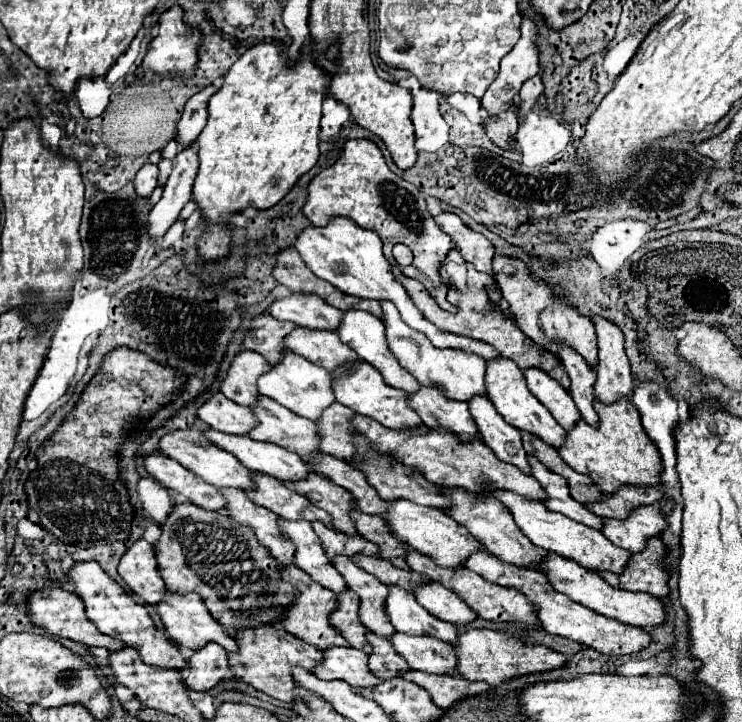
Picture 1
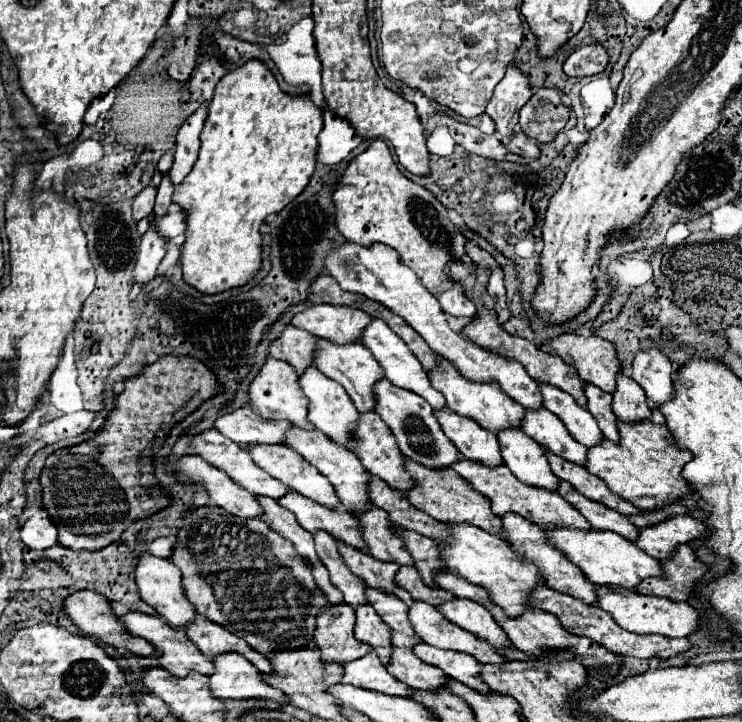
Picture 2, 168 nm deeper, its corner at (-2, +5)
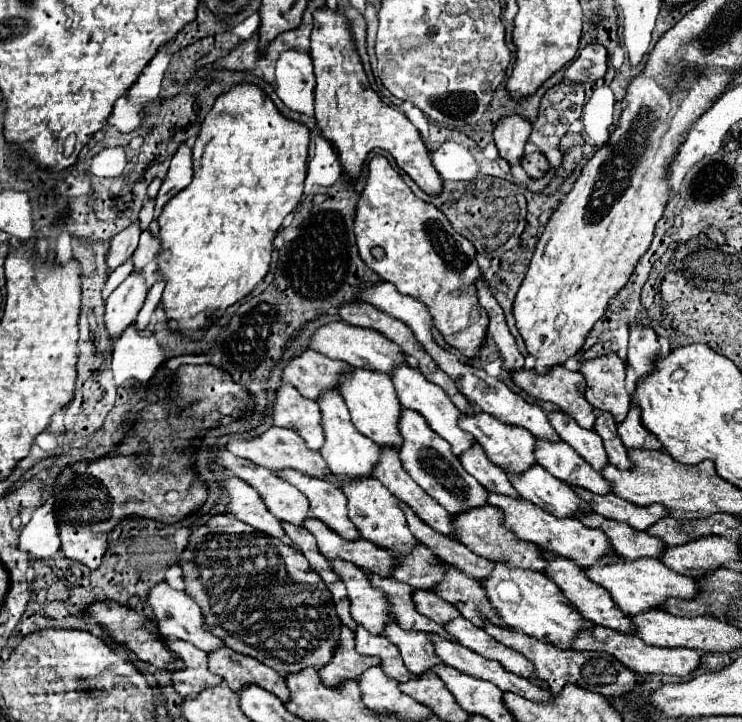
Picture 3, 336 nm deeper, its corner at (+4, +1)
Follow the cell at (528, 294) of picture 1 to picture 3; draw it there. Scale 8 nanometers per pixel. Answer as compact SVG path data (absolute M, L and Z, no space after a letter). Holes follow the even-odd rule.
M613 353L609 357L583 361L581 373L587 379L587 401L595 409L611 413L615 421L621 423L631 405L631 397L625 391L625 363Z

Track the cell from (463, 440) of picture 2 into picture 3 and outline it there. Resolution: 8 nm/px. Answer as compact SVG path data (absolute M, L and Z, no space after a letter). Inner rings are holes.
M481 445L471 447L467 453L463 453L461 465L465 467L465 471L469 475L473 475L487 491L491 493L499 493L499 495L509 495L509 497L519 497L519 493L513 489L511 481L507 479L507 475L503 473L503 469L495 467L487 455L483 453Z

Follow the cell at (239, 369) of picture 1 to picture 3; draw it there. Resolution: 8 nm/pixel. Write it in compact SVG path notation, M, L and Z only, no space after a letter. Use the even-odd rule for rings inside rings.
M283 383L275 395L273 421L277 427L293 429L299 433L307 447L319 451L323 447L323 425L321 425L321 409L317 401L305 399L295 387Z

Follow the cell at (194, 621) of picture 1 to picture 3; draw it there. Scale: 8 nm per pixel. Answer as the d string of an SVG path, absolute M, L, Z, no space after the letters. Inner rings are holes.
M223 647L209 655L209 669L211 673L225 679L229 683L229 689L235 693L247 685L259 685L265 691L275 693L283 703L287 703L289 689L285 685L285 677L279 675L275 669L255 661L253 657Z

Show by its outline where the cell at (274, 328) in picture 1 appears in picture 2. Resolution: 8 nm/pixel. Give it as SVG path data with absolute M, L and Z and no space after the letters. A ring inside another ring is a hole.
M285 325L281 335L275 341L271 341L269 355L287 361L289 365L293 365L297 373L301 373L305 365L313 365L313 357L311 357L313 341L315 337L311 333L297 329L293 325Z

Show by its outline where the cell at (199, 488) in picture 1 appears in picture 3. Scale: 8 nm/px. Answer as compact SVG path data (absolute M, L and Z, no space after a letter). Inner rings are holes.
M227 477L227 481L223 483L223 491L231 497L229 505L231 515L235 515L239 521L255 527L265 535L277 537L285 545L295 547L295 543L285 535L281 521L267 511L261 495L251 485L247 485L237 477Z

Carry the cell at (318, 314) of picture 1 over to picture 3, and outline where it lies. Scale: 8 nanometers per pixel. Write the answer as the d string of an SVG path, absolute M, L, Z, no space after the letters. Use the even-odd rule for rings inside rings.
M343 321L341 323L329 323L329 325L321 327L311 339L311 349L327 355L329 359L345 361L351 367L381 371L381 373L387 373L387 375L391 375L391 371L397 365L407 363L405 351L399 345L395 345L393 341L387 341L387 337L383 337L381 333L371 333L369 329L359 329L359 327L347 325Z

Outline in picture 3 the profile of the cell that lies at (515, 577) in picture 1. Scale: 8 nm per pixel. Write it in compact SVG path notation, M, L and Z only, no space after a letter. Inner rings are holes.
M599 625L595 629L591 629L591 633L583 633L583 637L579 637L579 641L575 641L575 647L579 651L603 651L603 653L609 653L615 659L619 659L627 669L631 669L635 673L641 673L641 675L659 673L659 675L687 677L693 669L697 669L701 665L701 653L699 651L693 651L693 649L659 649L659 647L643 643L635 635L615 633L613 629L599 627Z

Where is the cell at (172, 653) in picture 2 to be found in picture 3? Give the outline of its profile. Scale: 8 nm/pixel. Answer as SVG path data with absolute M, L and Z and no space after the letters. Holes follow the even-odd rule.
M167 641L171 651L175 651L183 661L185 669L173 673L173 687L185 699L195 699L203 689L221 685L221 677L209 673L207 653L185 641Z

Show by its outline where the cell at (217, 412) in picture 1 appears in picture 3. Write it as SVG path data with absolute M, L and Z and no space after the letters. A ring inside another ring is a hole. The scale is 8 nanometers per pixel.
M273 427L267 433L259 435L259 437L245 437L245 439L233 439L227 449L243 459L249 459L265 469L271 471L281 471L281 469L295 469L301 471L309 477L317 477L317 479L327 479L329 477L329 465L323 461L319 451L311 451L307 449L305 441L291 429L281 429L281 427Z

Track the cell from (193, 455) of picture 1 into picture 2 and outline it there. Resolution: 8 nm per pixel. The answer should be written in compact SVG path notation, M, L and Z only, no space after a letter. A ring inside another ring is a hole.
M207 429L207 431L203 431L203 433L193 435L193 437L191 437L191 447L195 449L195 455L199 455L201 459L205 459L205 461L211 463L213 467L225 471L237 485L241 485L243 489L249 489L249 491L255 493L255 495L265 495L265 497L271 497L271 499L279 499L279 497L283 497L283 495L289 491L287 485L283 485L281 481L273 479L269 473L265 473L263 469L259 469L259 467L251 461L249 453L247 453L245 449L241 449L237 443L229 441L227 437L223 437L217 429Z

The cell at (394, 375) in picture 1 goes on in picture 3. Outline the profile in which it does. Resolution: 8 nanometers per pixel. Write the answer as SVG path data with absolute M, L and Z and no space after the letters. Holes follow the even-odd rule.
M401 365L401 367L397 367L397 369L393 371L391 377L393 377L393 385L395 385L395 391L397 391L397 397L399 397L401 405L403 405L405 409L411 409L411 411L417 411L419 415L423 415L425 421L427 421L427 425L429 425L437 435L441 435L443 439L449 441L453 455L459 457L459 455L463 455L467 449L471 449L471 447L477 443L475 437L471 437L471 433L467 433L467 431L463 431L463 429L459 427L459 417L461 417L461 413L459 413L459 409L451 403L449 395L447 395L439 385L433 385L431 381L427 381L427 379L419 373L419 369L413 369L413 367L409 367L409 365Z

